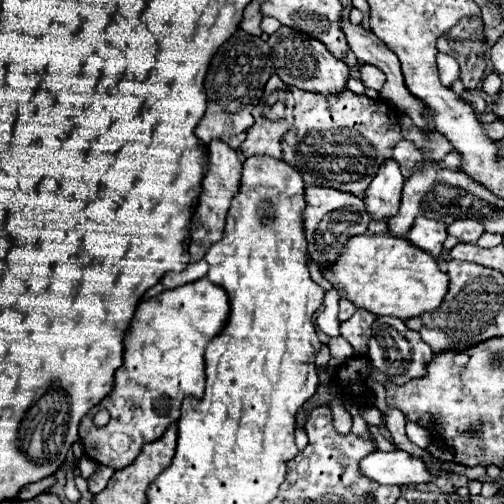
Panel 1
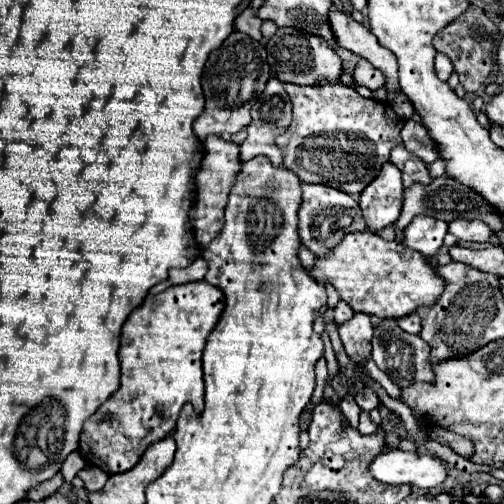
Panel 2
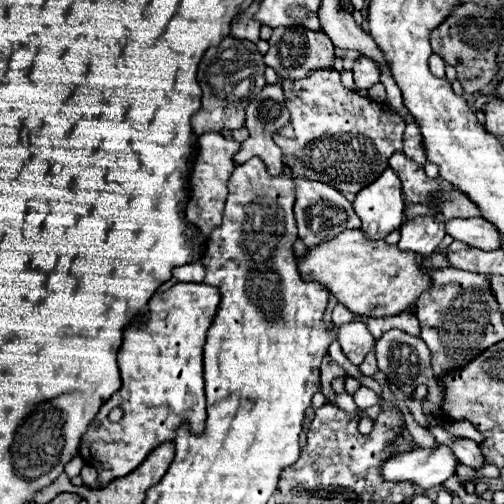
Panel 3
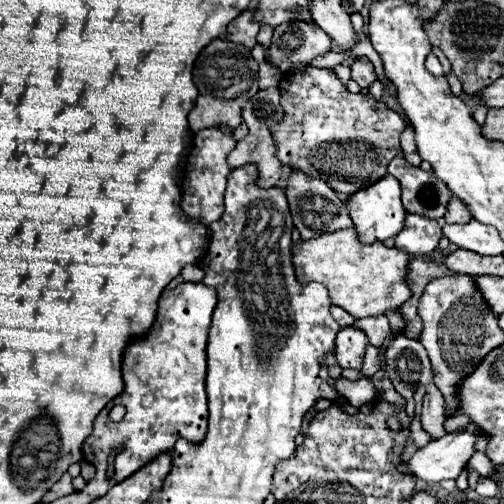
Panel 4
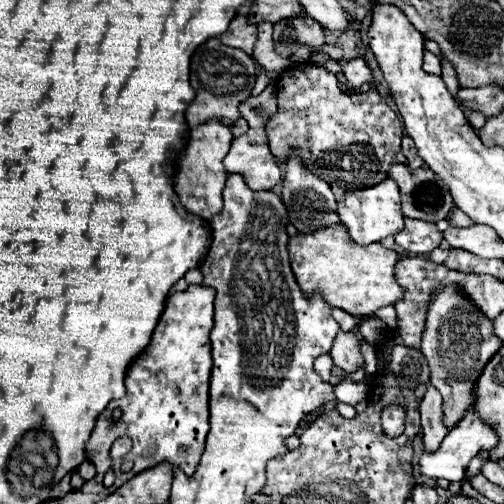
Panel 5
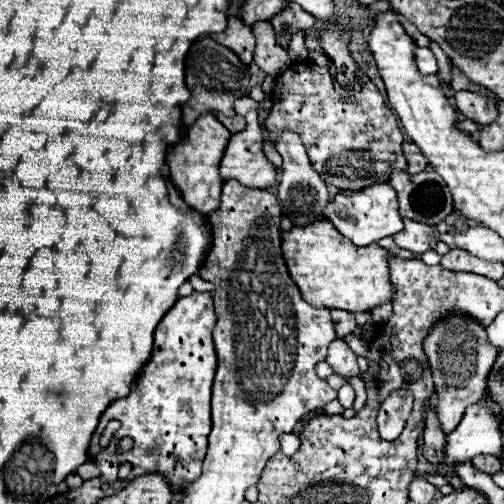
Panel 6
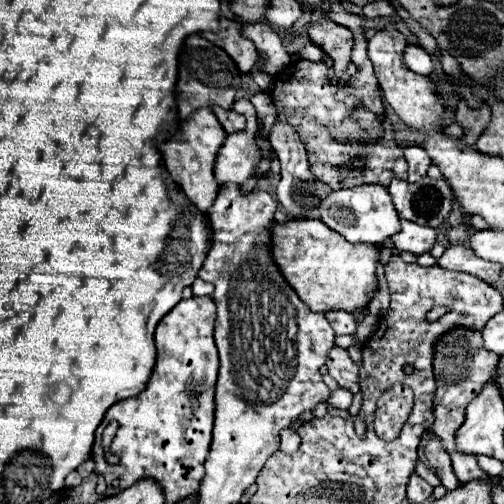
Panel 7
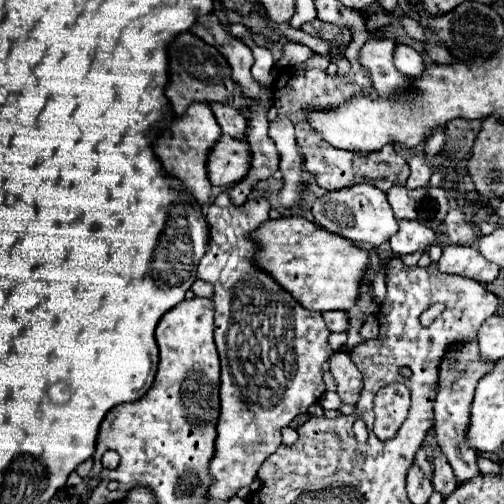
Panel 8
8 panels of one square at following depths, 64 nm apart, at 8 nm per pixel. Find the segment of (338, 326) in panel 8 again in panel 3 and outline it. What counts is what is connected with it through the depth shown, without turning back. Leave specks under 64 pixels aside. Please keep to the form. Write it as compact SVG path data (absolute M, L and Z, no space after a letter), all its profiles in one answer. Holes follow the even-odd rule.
M336 304L334 314L332 314L332 322L334 322L336 326L342 326L342 324L346 324L346 322L352 322L352 318L354 318L354 314L352 314L344 304Z

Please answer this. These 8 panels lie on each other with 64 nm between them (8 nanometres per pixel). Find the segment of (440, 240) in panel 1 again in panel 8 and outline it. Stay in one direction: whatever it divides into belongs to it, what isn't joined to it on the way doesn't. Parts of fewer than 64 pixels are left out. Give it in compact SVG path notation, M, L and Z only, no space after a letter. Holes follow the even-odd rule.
M398 220L400 230L390 238L390 248L394 254L412 254L412 252L424 252L434 244L434 232L430 228L424 228L424 224Z

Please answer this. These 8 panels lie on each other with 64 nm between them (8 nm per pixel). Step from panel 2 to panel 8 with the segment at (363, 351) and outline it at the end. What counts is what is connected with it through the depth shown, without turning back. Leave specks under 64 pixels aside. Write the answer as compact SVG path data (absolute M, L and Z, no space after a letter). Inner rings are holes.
M336 350L330 356L330 372L338 384L338 394L346 404L356 404L362 390L362 376L348 352Z

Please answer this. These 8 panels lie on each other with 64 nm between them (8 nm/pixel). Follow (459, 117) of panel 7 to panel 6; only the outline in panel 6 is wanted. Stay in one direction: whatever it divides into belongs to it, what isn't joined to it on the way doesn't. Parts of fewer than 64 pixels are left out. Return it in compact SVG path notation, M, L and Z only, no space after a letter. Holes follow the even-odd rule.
M460 90L454 94L458 110L466 116L476 120L480 126L492 124L498 116L498 98L490 98L478 92L470 90Z

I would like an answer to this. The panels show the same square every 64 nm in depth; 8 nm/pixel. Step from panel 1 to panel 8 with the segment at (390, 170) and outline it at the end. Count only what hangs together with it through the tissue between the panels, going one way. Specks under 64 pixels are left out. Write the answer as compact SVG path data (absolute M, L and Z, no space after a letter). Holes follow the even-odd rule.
M356 184L352 188L328 192L314 202L312 214L316 222L326 230L334 234L346 234L348 240L356 244L366 244L372 248L378 248L398 232L398 222L394 218L394 212L388 204L386 194L372 184Z

